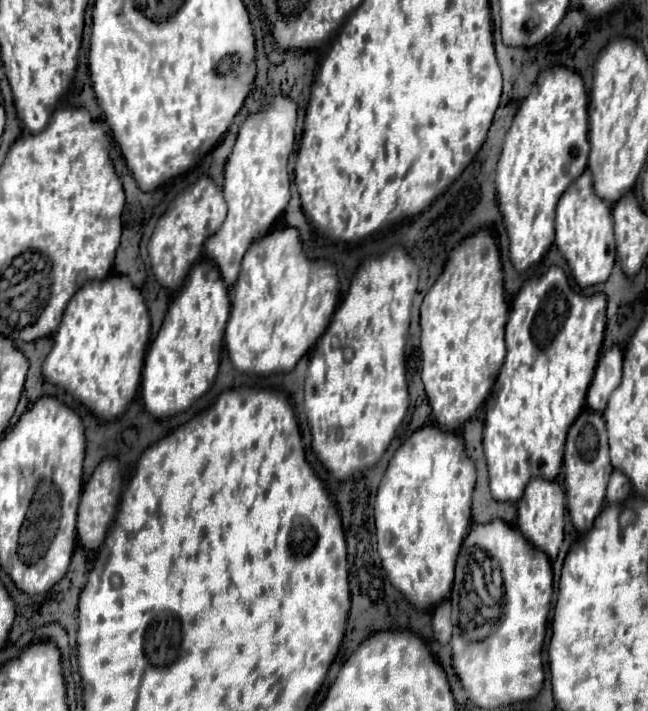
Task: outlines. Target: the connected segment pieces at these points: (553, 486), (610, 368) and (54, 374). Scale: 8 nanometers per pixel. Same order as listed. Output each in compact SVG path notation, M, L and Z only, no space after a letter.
M533 480L527 484L521 500L517 502L517 526L527 540L533 540L549 558L555 558L563 544L565 526L565 492L557 482Z
M613 344L603 352L599 364L595 368L589 392L587 392L587 406L595 412L603 412L611 392L621 382L621 364L623 364L623 350L619 344Z
M113 274L107 276L105 280L89 280L75 292L73 300L67 304L65 316L55 332L53 350L43 364L43 374L49 382L61 384L93 414L101 414L105 420L113 420L123 414L123 410L137 392L143 358L149 342L149 332L151 332L151 320L147 314L145 300L125 274Z

